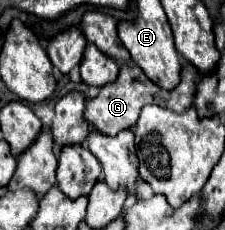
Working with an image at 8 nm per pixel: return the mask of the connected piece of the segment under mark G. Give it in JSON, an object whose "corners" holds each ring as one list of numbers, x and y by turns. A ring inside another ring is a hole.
{"corners":[[185,62,177,88,165,90,165,88,157,88,157,84,149,82,149,78,135,64,121,64,117,80,113,80,113,84,105,84,105,88,101,88,99,96,87,102,85,120,93,128,101,130,103,134,115,136,117,132,135,126,135,122,139,118,139,112,141,112,141,108,145,104,159,104,159,106,167,106,167,108,171,108,175,112,183,112,193,104,193,96,197,92,197,82,195,82,197,76,199,76,197,68,193,64,189,64,189,62]]}

